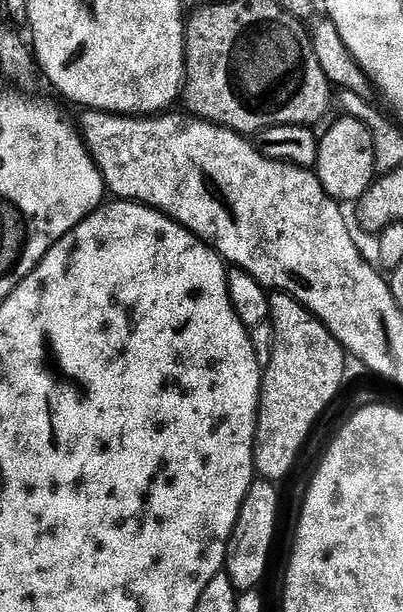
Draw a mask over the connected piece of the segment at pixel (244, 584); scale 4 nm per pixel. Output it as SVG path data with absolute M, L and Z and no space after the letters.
M257 478L252 482L250 490L246 494L246 500L242 504L232 541L228 543L225 570L235 589L239 592L256 589L265 576L269 554L277 532L279 506L281 504L279 492L275 486L276 483L270 479Z

